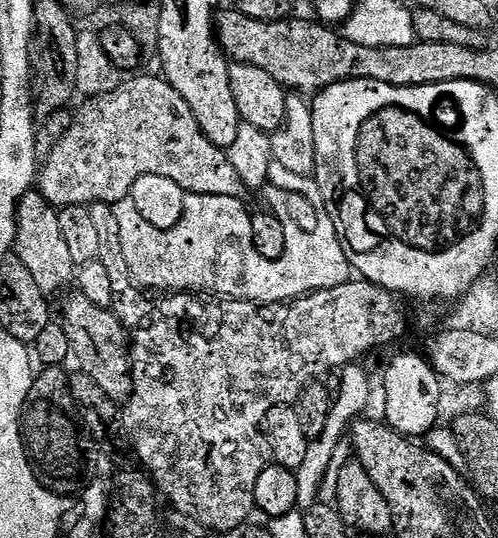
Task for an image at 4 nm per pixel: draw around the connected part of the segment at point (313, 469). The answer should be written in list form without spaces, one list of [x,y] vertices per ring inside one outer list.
[[[349,364],[342,368],[339,389],[337,388],[331,413],[328,414],[327,424],[324,425],[319,437],[310,440],[305,461],[295,470],[297,476],[296,495],[297,507],[306,511],[317,505],[322,481],[332,470],[335,453],[343,439],[343,435],[350,430],[352,423],[360,418],[371,399],[371,381],[362,364]]]

